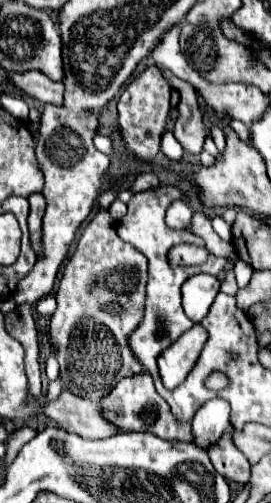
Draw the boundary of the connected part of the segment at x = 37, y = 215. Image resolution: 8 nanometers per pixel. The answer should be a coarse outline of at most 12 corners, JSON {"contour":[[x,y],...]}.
{"contour":[[42,193],[30,195],[32,249],[42,257],[40,247],[42,215],[46,201]]}

